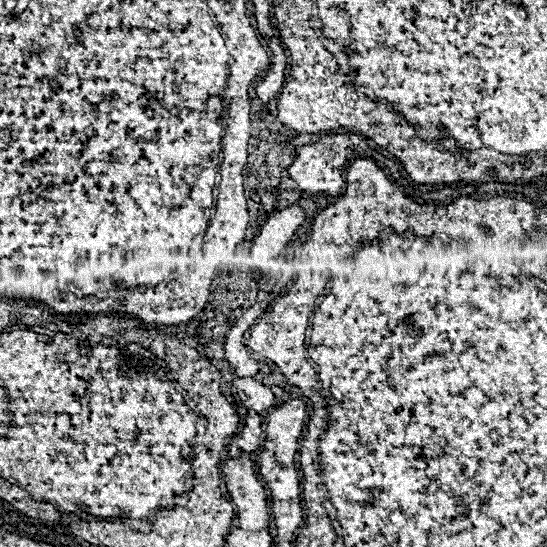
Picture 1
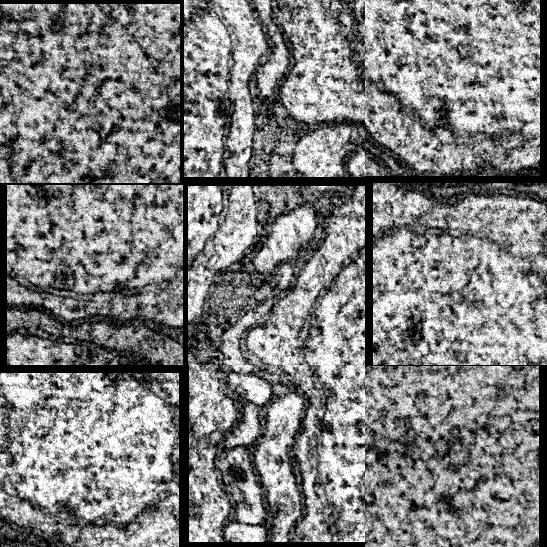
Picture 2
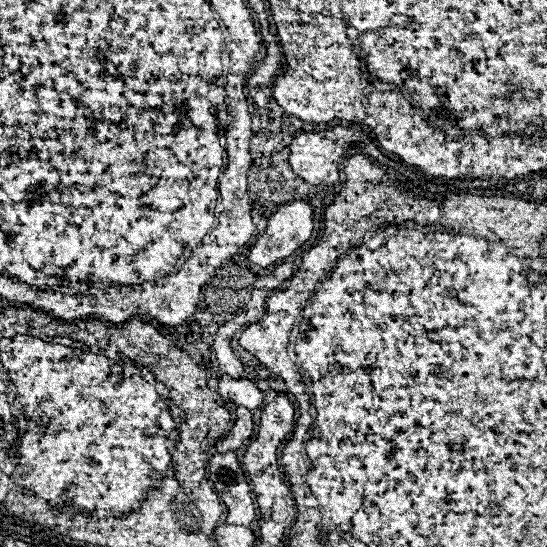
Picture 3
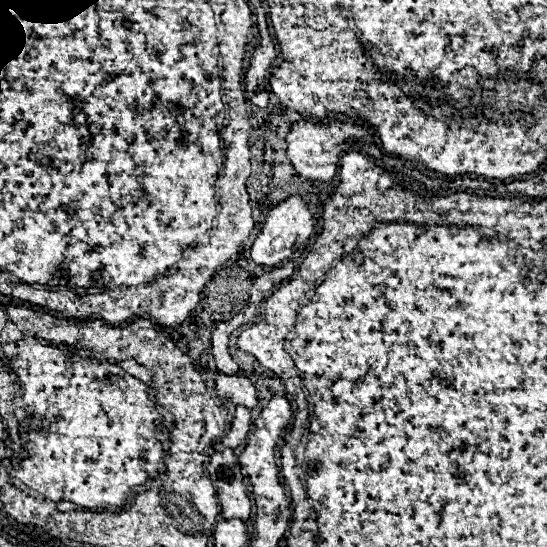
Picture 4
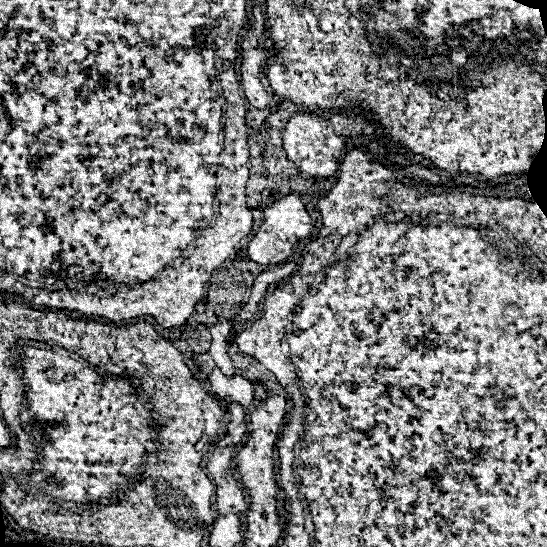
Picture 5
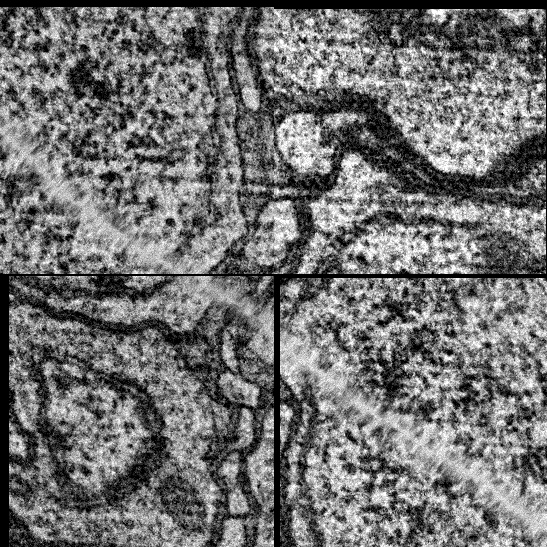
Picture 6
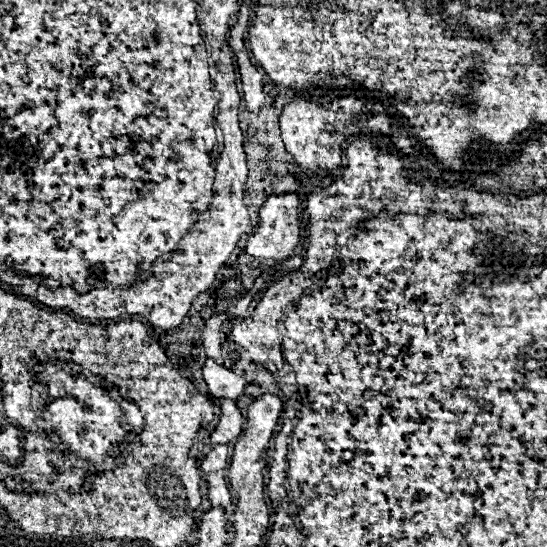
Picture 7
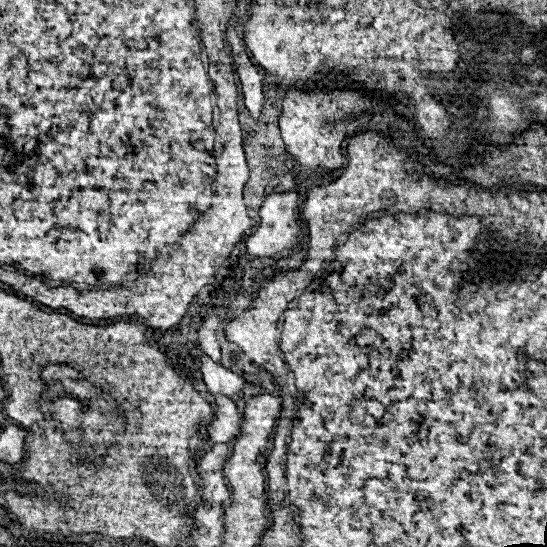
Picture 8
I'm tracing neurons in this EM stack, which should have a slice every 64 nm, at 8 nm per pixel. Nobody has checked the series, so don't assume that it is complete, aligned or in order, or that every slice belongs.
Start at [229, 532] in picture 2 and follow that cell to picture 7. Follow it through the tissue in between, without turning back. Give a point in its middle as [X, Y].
[212, 526]

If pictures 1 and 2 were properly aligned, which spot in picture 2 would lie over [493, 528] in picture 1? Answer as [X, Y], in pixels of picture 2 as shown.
[479, 528]

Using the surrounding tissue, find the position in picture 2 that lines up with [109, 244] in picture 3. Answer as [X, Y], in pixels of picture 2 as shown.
[115, 246]

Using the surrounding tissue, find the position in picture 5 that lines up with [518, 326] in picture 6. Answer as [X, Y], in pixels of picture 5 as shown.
[516, 326]

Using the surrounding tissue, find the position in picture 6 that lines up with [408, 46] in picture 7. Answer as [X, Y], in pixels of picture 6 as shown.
[402, 50]

